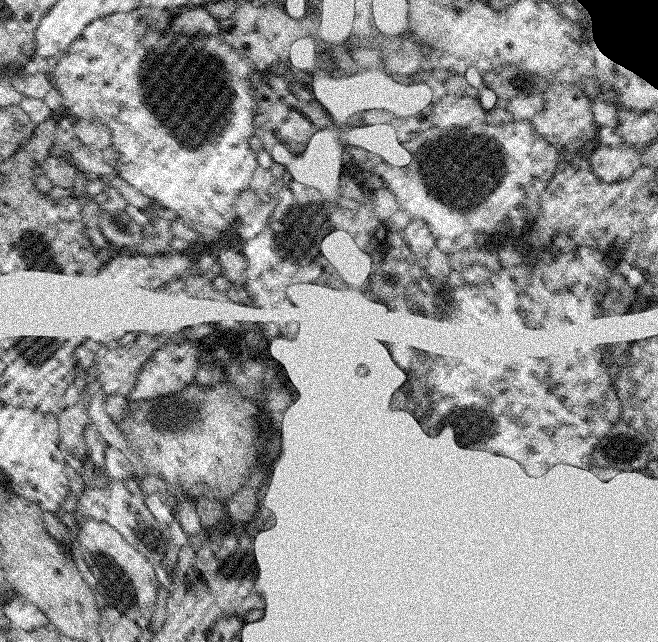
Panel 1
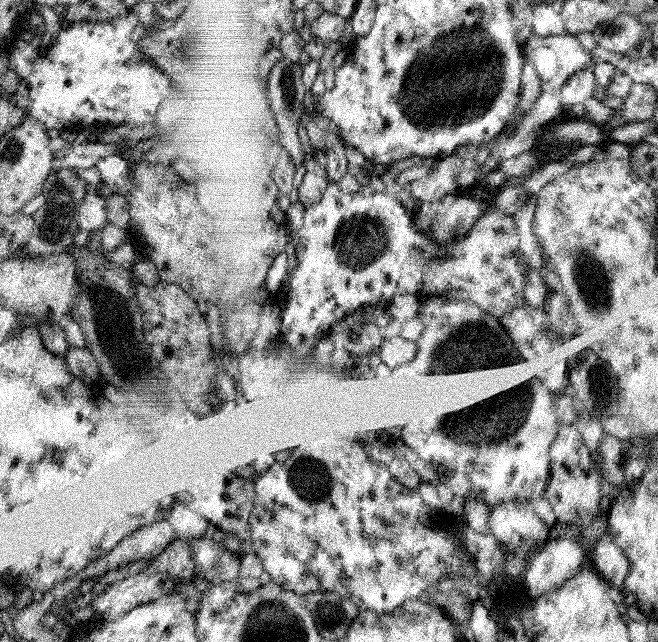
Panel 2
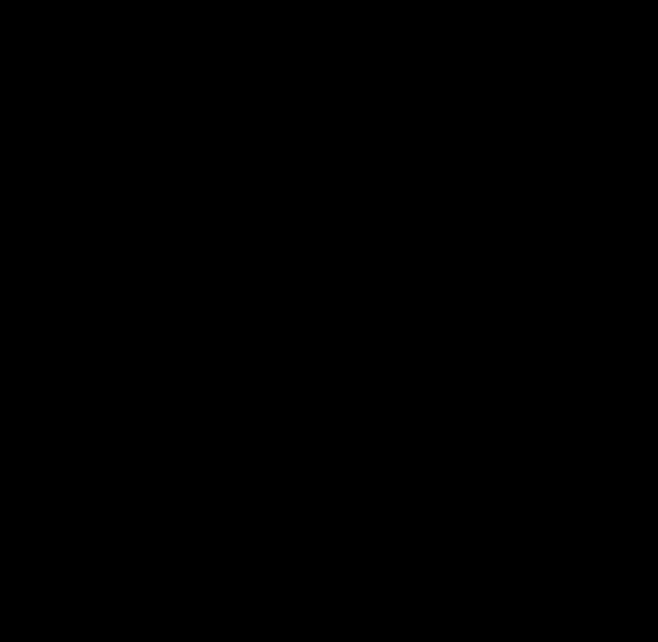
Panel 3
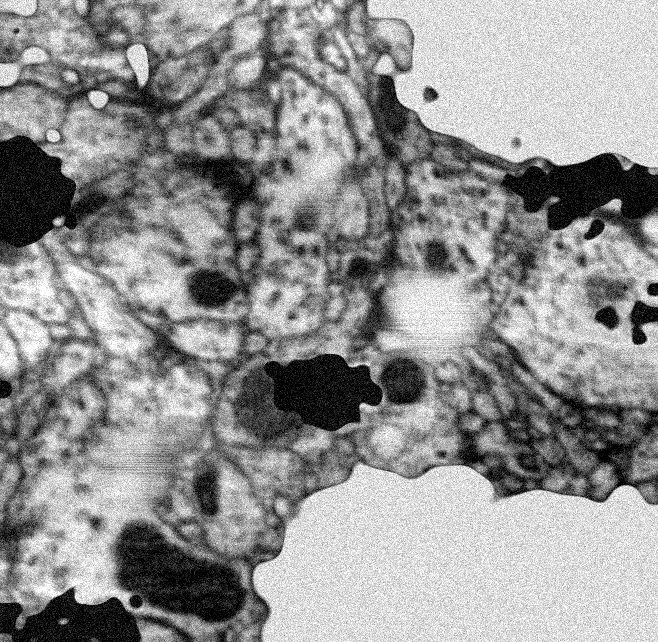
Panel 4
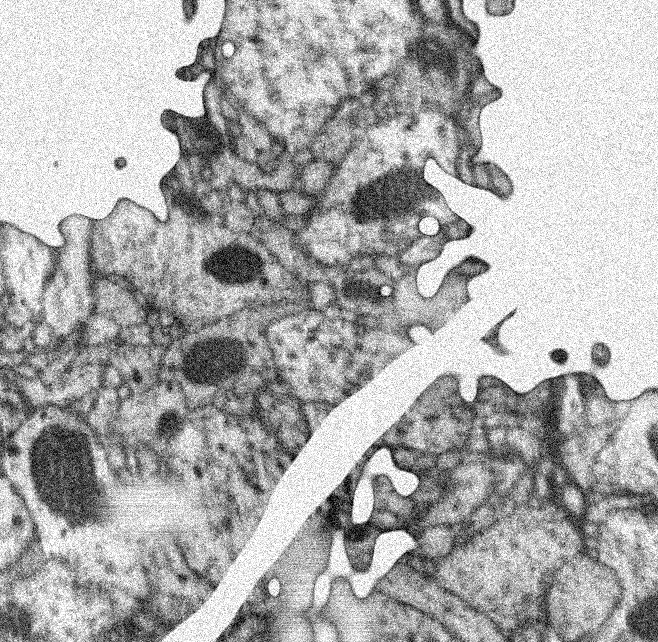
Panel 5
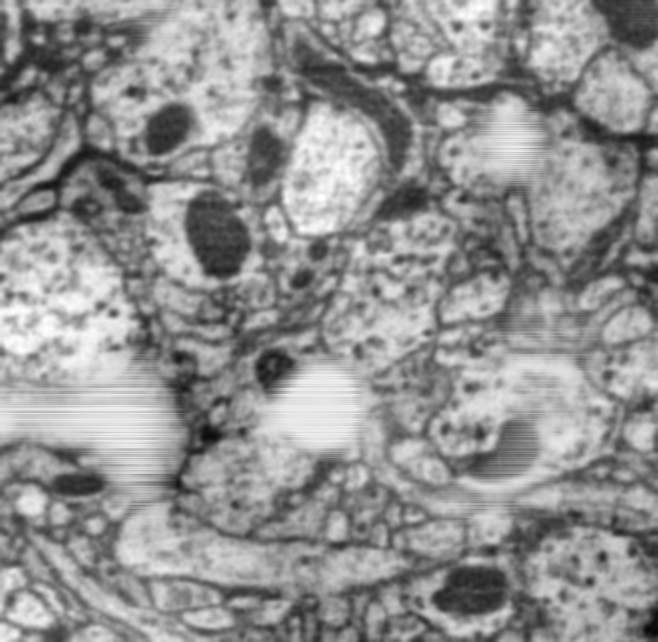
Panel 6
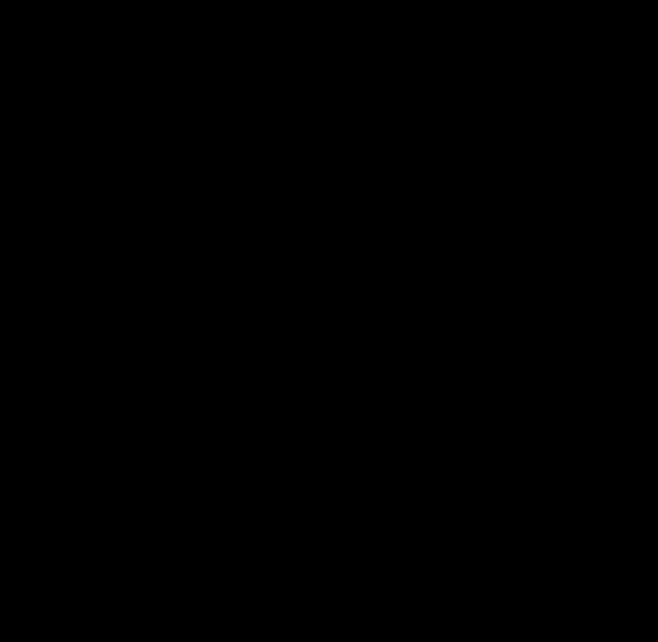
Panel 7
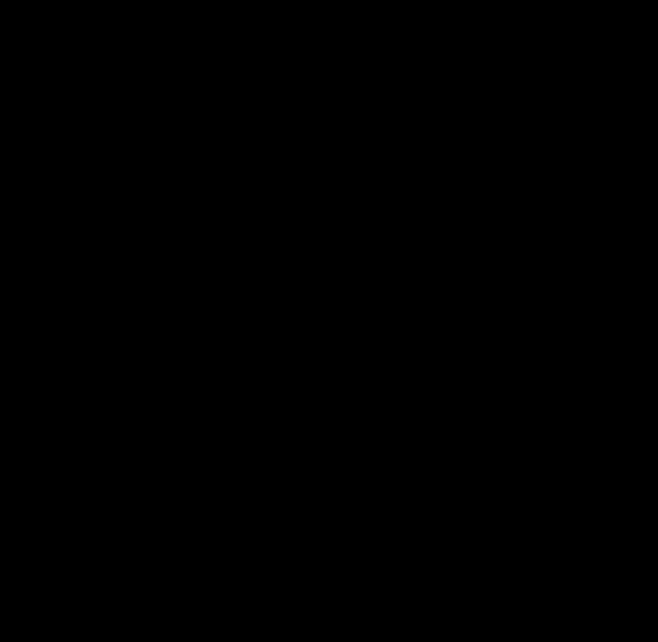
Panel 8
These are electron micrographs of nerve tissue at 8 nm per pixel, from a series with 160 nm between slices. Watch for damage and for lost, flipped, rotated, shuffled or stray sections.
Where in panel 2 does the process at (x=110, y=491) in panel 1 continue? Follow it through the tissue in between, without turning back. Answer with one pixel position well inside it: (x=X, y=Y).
(x=62, y=190)

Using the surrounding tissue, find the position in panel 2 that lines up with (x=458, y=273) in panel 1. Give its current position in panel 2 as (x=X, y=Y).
(x=403, y=450)

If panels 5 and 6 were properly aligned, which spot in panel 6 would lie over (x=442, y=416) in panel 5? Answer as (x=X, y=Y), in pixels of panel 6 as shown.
(x=409, y=212)

